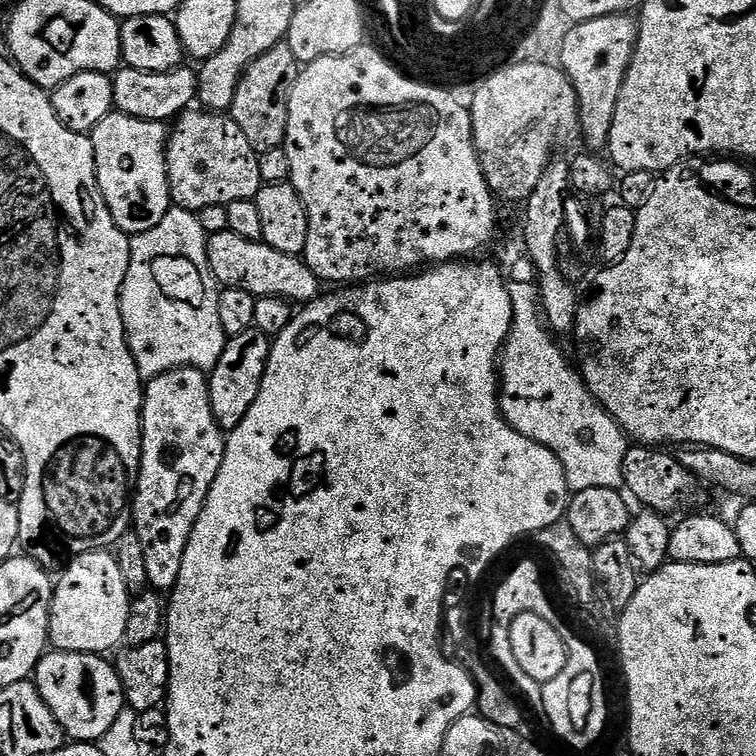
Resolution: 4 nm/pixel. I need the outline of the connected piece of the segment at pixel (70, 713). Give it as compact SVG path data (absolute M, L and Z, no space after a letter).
M52 650L36 664L35 686L42 694L46 706L50 706L54 718L64 727L65 737L71 738L73 741L99 742L102 734L106 734L106 730L110 730L114 718L118 718L118 714L126 706L120 676L115 667L109 661L107 664L104 660L107 659L103 655L91 652L58 652Z

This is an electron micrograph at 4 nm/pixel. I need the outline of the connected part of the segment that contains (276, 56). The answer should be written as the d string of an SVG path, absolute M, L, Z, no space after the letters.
M281 42L266 50L266 54L259 56L242 74L238 90L234 94L230 115L234 122L238 122L238 130L246 134L246 142L250 142L250 146L254 146L257 153L274 150L283 145L286 138L290 90L298 78L301 67L288 43Z

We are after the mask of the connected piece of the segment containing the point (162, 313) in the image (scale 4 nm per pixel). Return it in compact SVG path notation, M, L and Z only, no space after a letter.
M175 206L168 209L166 218L162 218L154 230L131 237L132 253L120 291L120 313L124 333L128 336L128 348L140 371L140 379L145 382L175 368L211 370L218 358L222 358L226 343L222 322L218 319L218 298L222 288L210 270L208 238L197 213Z

